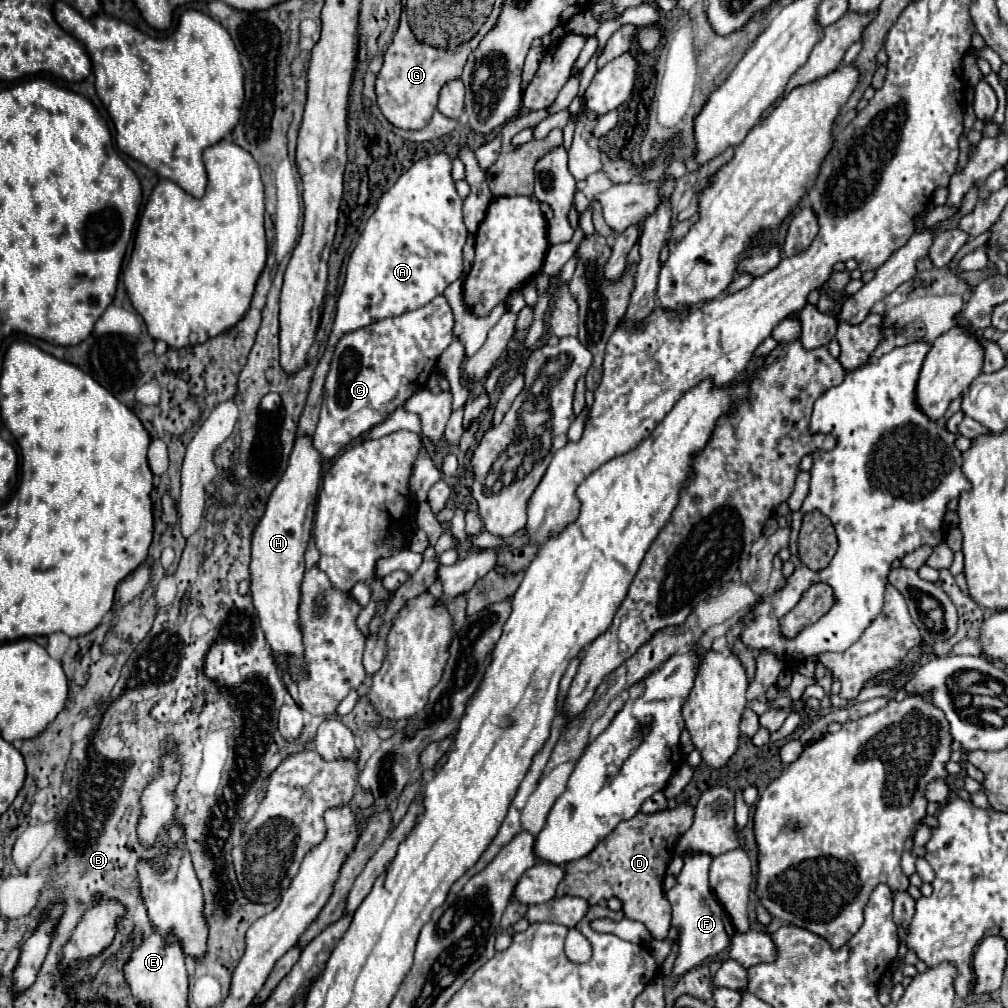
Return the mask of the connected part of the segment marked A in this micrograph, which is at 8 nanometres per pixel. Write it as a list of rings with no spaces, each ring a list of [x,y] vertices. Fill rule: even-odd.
[[[444,151],[416,161],[378,201],[346,265],[346,279],[336,303],[336,317],[328,347],[314,371],[298,433],[314,435],[322,405],[324,379],[336,343],[348,333],[386,317],[396,317],[430,303],[462,275],[462,247],[466,243],[462,199],[452,179],[452,157]]]

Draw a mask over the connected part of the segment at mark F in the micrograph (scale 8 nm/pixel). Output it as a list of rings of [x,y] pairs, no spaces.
[[[686,851],[682,855],[684,867],[678,875],[678,883],[674,889],[666,891],[666,899],[672,905],[672,927],[678,935],[678,955],[672,967],[672,973],[666,977],[664,987],[668,989],[678,977],[682,977],[692,967],[700,965],[704,959],[718,955],[730,945],[730,939],[734,935],[734,925],[724,911],[724,907],[714,897],[710,885],[708,885],[708,869],[712,863],[712,857],[702,851]]]

